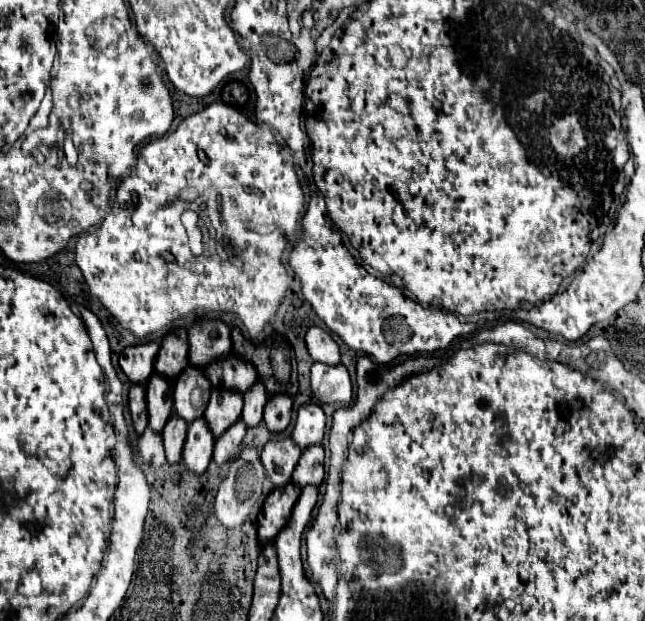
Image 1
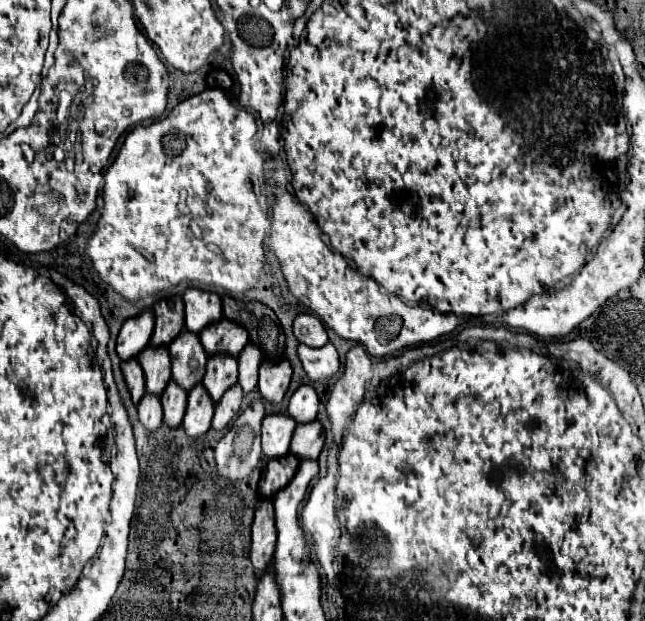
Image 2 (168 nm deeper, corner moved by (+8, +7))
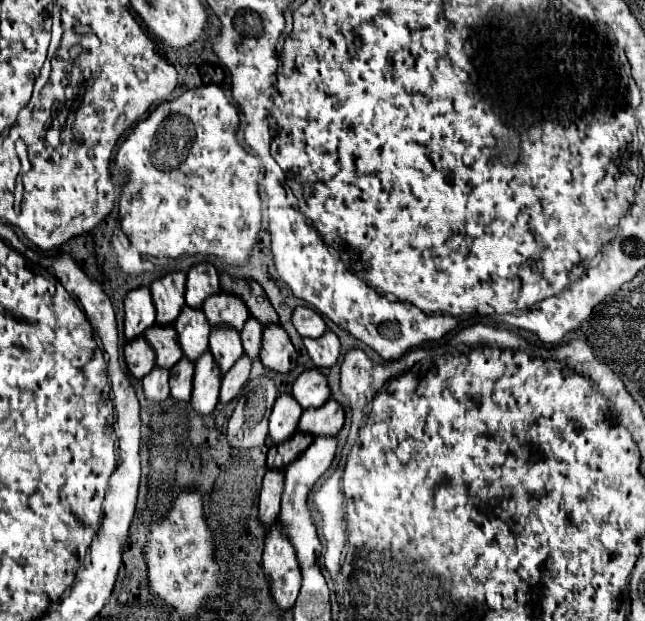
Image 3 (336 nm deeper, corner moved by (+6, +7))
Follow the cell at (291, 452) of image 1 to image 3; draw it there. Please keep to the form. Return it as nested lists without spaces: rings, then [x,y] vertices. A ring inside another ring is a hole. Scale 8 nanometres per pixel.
[[[280,393],[272,413],[270,413],[270,437],[274,443],[282,443],[290,439],[296,431],[296,423],[300,421],[302,407],[292,399],[290,393]]]

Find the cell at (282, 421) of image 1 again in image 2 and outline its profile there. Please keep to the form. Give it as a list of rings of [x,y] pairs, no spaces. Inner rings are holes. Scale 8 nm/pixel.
[[[286,359],[276,365],[264,361],[260,365],[260,379],[258,379],[258,391],[262,399],[268,403],[280,403],[290,385],[290,377],[292,377],[292,367]]]

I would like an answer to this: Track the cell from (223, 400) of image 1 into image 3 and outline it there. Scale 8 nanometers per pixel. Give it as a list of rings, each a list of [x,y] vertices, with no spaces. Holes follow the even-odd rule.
[[[216,327],[216,331],[210,331],[210,351],[222,373],[226,373],[244,353],[240,333],[232,327]]]

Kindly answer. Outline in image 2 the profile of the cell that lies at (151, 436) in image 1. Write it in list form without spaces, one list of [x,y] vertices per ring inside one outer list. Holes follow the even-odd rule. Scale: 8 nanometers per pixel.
[[[146,393],[142,397],[142,401],[138,403],[138,419],[150,433],[154,433],[154,431],[158,431],[158,427],[162,427],[162,405],[156,395]]]

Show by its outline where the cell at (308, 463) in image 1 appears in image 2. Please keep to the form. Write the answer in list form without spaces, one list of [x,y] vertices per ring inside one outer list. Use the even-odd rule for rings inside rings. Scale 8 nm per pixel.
[[[318,421],[298,425],[290,443],[290,455],[298,457],[300,461],[318,459],[322,445],[324,445],[324,433]]]

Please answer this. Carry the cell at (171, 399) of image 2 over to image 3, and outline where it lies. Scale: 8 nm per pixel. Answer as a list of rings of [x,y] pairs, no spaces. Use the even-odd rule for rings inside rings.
[[[180,359],[176,367],[170,369],[170,389],[172,399],[176,401],[190,401],[192,393],[192,375],[194,375],[194,363],[188,363],[188,359]]]

